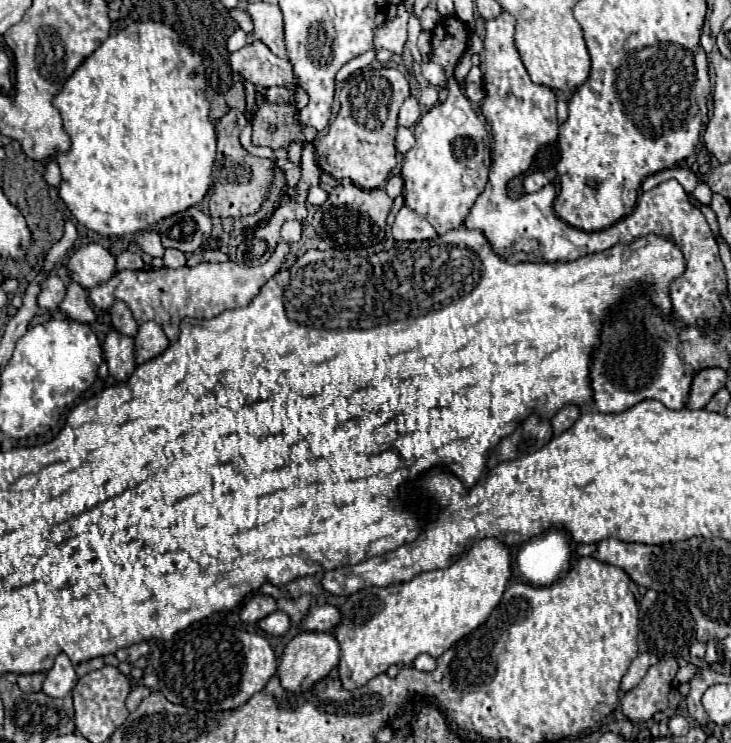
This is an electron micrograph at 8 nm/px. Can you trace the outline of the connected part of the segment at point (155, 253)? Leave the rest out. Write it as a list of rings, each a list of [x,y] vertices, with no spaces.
[[[144,231],[138,235],[138,245],[142,247],[144,253],[148,253],[150,257],[164,257],[164,249],[162,249],[162,243],[160,243],[160,237],[158,233],[152,233],[152,231]]]

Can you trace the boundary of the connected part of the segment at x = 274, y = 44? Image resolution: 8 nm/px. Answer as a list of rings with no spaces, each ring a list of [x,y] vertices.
[[[260,1],[260,3],[250,3],[248,13],[254,21],[254,33],[256,37],[276,55],[276,57],[286,57],[286,47],[284,47],[284,29],[282,29],[282,13],[278,5]]]

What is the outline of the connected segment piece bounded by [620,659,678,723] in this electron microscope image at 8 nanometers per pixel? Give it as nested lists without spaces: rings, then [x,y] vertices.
[[[662,659],[648,669],[644,679],[620,699],[622,713],[630,721],[648,721],[654,713],[668,709],[672,679],[678,671],[676,659]]]

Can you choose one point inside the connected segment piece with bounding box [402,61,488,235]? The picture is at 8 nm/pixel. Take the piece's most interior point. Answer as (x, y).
(450, 137)

